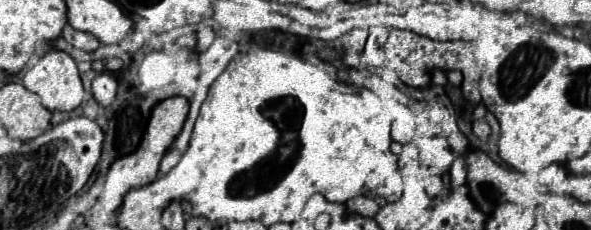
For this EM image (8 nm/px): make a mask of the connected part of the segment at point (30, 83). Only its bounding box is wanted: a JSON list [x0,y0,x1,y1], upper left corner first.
[23,50,83,112]

